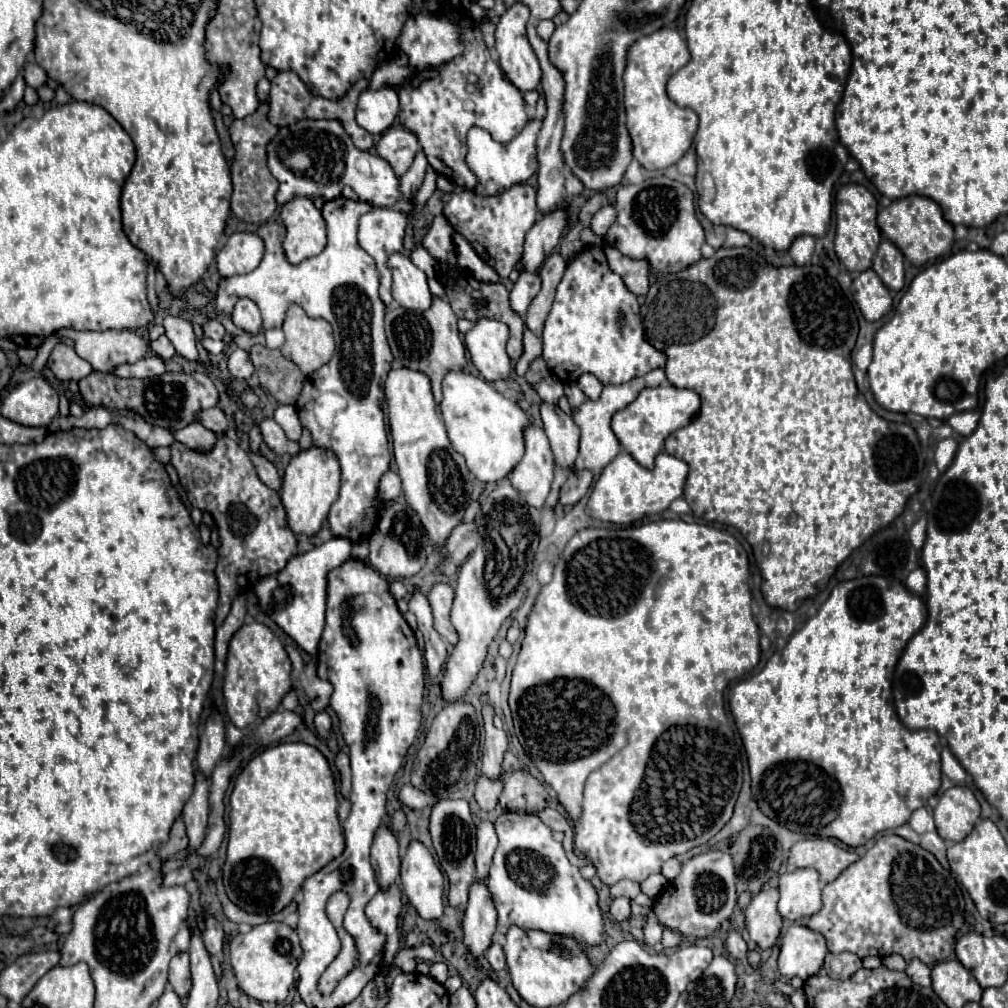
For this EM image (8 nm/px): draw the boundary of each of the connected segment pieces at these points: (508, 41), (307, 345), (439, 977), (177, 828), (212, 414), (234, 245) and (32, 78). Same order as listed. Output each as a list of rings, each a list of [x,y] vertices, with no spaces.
[[[513,4],[505,10],[505,14],[499,18],[499,24],[495,28],[495,50],[499,54],[499,66],[503,68],[503,72],[507,74],[507,78],[521,90],[535,90],[539,80],[541,80],[541,68],[539,68],[539,60],[527,40],[525,34],[525,24],[529,20],[529,8],[525,4]]]
[[[299,304],[289,306],[283,332],[285,344],[281,354],[293,360],[305,376],[327,364],[335,352],[331,324],[321,318],[309,318]]]
[[[435,962],[435,964],[431,964],[429,976],[435,978],[437,982],[445,982],[445,980],[447,980],[447,974],[449,974],[449,970],[447,970],[447,964],[445,964],[445,962]]]
[[[177,818],[175,824],[171,826],[169,840],[167,840],[167,842],[161,846],[161,850],[159,850],[159,856],[161,856],[163,860],[169,860],[169,858],[173,858],[179,850],[183,850],[187,844],[189,844],[189,840],[187,840],[187,834],[185,834],[183,818]]]
[[[219,408],[201,410],[201,414],[197,414],[197,420],[199,420],[205,428],[213,430],[215,434],[225,434],[227,428],[229,428],[229,424],[227,424],[227,416],[225,416],[223,410],[219,410]]]
[[[235,232],[227,238],[223,250],[217,252],[217,270],[223,278],[247,274],[259,266],[263,258],[263,240],[253,232]]]
[[[27,62],[23,66],[23,76],[25,76],[25,84],[31,88],[39,88],[45,84],[47,74],[41,70],[41,66],[37,66],[35,62]]]

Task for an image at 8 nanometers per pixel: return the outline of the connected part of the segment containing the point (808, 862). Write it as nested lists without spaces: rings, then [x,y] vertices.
[[[811,838],[795,842],[789,850],[789,864],[795,868],[815,868],[823,884],[833,882],[859,856],[827,838]]]

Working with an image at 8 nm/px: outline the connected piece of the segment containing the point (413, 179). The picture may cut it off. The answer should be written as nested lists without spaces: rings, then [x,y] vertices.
[[[423,150],[417,152],[411,168],[401,176],[401,192],[403,196],[415,196],[423,178],[425,178],[425,170],[427,170],[429,162],[427,162],[427,156]]]

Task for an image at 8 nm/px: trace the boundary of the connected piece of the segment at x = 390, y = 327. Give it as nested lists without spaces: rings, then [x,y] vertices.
[[[433,296],[429,310],[405,310],[403,306],[393,304],[385,314],[385,332],[387,342],[393,352],[395,368],[411,368],[417,372],[425,372],[431,380],[431,390],[435,402],[441,402],[441,380],[449,370],[463,370],[465,366],[465,346],[459,338],[457,316],[453,314],[449,302],[445,298]]]

